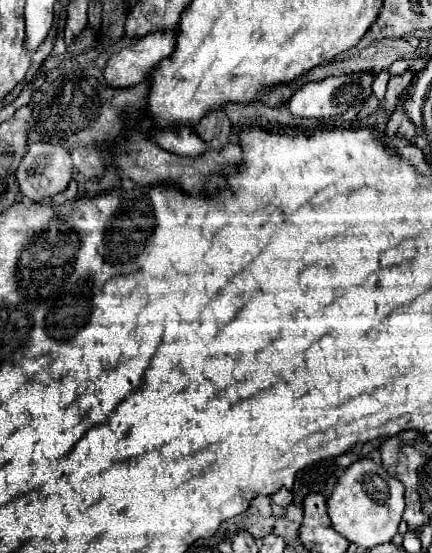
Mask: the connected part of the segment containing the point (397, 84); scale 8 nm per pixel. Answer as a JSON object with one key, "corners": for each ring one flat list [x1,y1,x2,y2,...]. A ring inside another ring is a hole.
{"corners":[[405,71,401,75,395,75,389,79,389,85,387,85,387,95,385,95,385,101,383,101,383,109,385,109,385,115,391,117,397,101,399,101,399,95,403,93,403,89,409,85,409,81,413,79,413,73,411,71]]}

